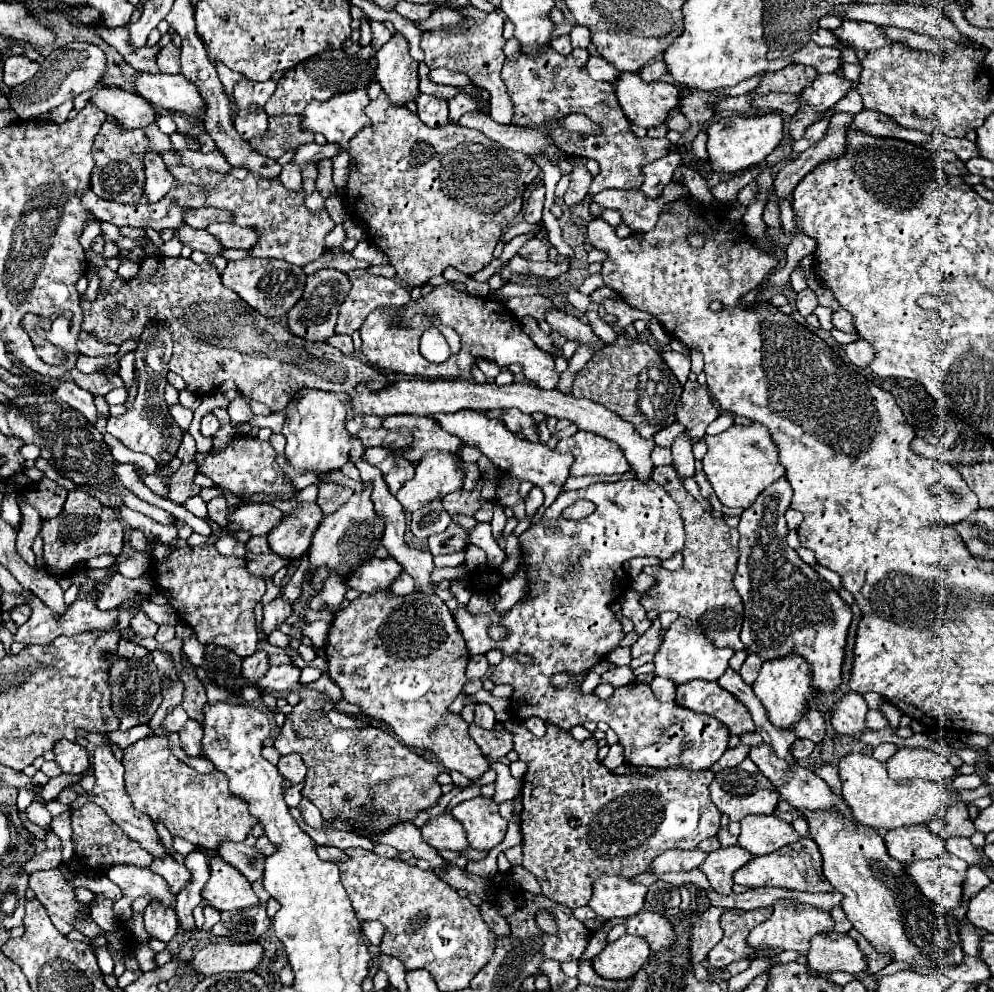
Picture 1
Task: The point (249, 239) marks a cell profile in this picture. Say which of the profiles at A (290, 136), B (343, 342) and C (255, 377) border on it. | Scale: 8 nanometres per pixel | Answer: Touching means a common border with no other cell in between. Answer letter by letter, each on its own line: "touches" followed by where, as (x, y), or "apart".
A: apart
B: apart
C: apart

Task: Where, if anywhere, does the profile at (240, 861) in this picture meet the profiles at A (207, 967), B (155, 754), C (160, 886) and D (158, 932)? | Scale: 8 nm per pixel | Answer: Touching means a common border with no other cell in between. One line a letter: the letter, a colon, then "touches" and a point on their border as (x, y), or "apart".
A: apart
B: touches (228, 838)
C: apart
D: apart

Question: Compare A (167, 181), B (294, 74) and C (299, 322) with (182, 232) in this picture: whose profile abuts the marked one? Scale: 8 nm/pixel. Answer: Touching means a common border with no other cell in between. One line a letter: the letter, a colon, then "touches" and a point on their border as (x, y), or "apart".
A: apart
B: apart
C: apart

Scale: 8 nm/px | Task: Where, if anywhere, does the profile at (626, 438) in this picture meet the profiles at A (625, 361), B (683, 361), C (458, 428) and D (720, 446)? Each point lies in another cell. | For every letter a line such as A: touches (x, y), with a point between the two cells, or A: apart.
A: touches (614, 412)
B: apart
C: touches (459, 410)
D: apart

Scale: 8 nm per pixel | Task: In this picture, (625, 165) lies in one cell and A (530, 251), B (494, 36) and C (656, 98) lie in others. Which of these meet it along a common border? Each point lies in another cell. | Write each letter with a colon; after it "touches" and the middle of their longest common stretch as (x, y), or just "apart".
A: apart
B: touches (500, 71)
C: touches (620, 105)

